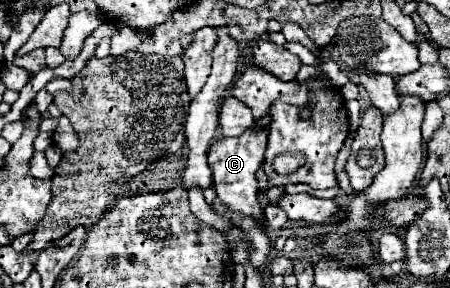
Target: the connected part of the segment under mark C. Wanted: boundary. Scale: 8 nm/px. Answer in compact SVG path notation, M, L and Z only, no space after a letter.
M257 123L251 125L243 135L233 139L223 139L223 141L217 139L209 147L209 167L213 169L213 185L221 203L227 205L231 211L239 211L255 217L259 225L263 225L265 219L257 201L255 171L263 163L265 147L267 147L267 127L259 127Z

